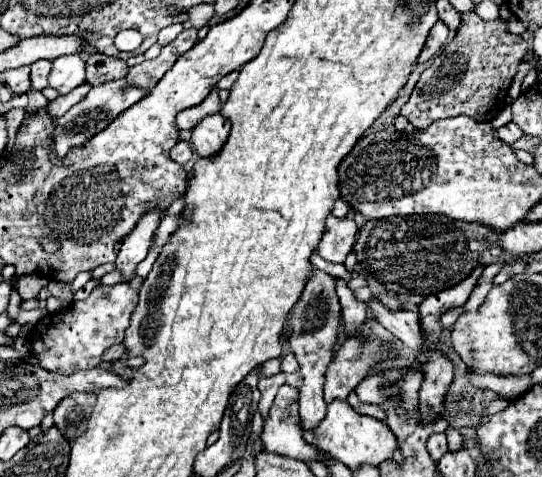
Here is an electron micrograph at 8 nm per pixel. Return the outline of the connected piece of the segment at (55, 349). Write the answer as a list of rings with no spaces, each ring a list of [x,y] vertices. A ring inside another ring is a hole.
[[[121,282],[115,286],[97,286],[89,298],[73,302],[59,314],[49,314],[35,324],[29,332],[31,352],[37,356],[41,368],[59,374],[73,374],[75,370],[95,368],[101,362],[101,354],[113,346],[121,344],[125,326],[129,326],[129,316],[137,306],[137,292]]]

